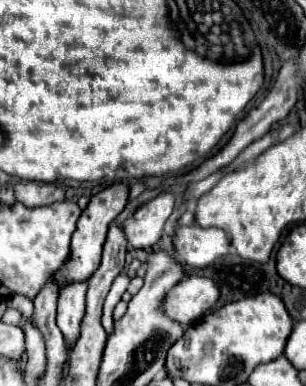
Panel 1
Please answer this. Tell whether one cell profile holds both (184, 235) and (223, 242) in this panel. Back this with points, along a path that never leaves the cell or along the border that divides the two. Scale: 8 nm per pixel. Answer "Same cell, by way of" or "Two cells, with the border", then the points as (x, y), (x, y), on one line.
Same cell, by way of (189, 232)

